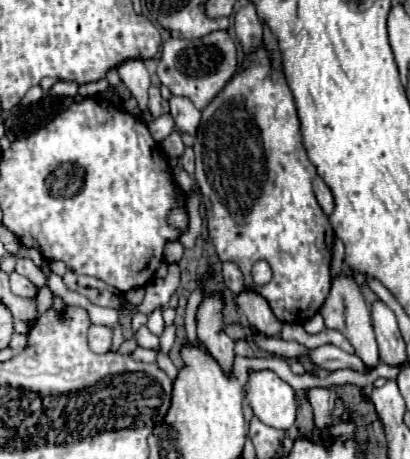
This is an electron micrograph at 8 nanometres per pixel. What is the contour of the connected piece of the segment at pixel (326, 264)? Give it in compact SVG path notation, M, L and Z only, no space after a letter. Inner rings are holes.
M264 46L244 56L242 70L236 72L230 82L218 92L218 96L202 110L194 152L194 178L206 206L208 232L218 258L222 262L230 260L240 266L246 288L264 296L280 322L304 324L320 310L330 292L330 256L334 230L312 192L316 168L308 160L306 148L302 144L300 120L296 114L292 92L286 84L284 74L272 66L270 52L266 52ZM258 260L266 260L272 268L272 282L264 286L256 286L250 274L252 266Z

